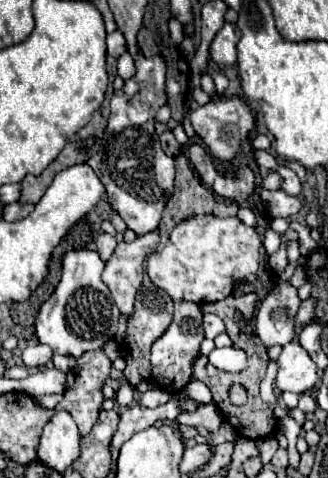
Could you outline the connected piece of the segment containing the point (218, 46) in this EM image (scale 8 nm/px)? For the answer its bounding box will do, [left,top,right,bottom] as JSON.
[209,22,241,68]

